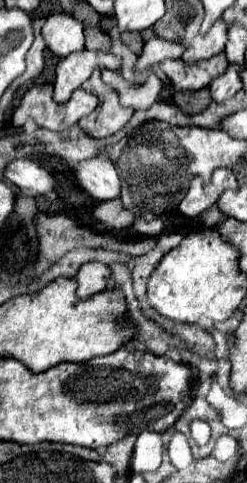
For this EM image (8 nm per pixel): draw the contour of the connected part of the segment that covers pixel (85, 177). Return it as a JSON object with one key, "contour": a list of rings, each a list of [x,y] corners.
{"contour":[[[101,155],[73,165],[71,171],[81,189],[97,201],[117,199],[121,195],[121,181],[115,171],[115,165]]]}

